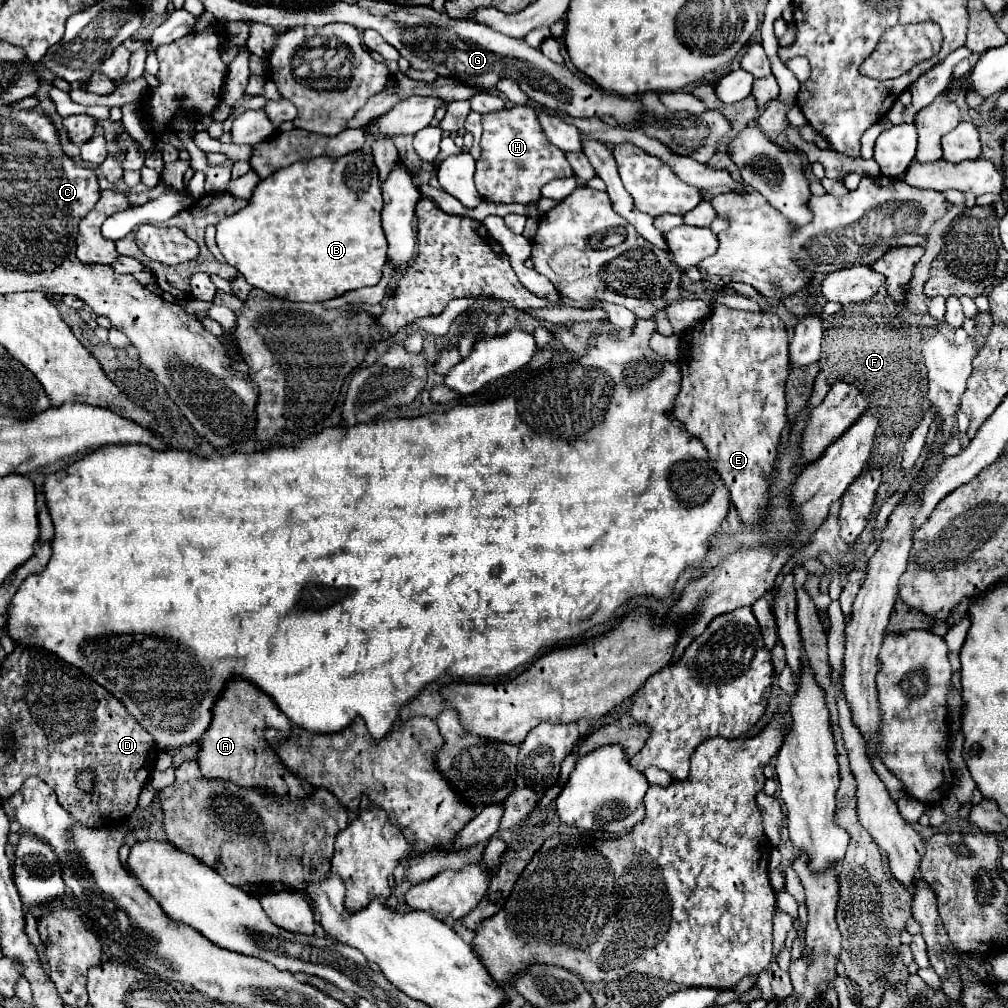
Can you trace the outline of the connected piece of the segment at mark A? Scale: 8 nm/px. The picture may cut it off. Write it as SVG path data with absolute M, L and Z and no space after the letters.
M231 678L223 694L217 698L211 710L211 724L199 742L199 770L207 778L223 778L231 780L239 786L263 786L279 796L287 796L291 800L307 796L313 788L307 780L301 780L293 774L281 758L271 750L267 740L263 738L263 730L271 726L285 734L291 732L291 722L277 708L277 704L267 698L253 682L245 678Z

